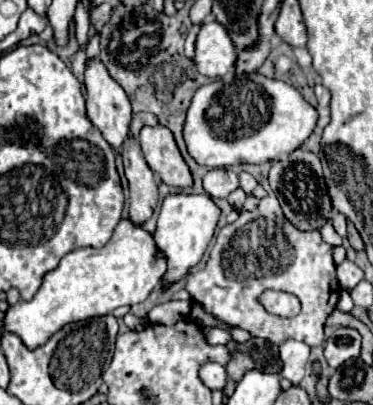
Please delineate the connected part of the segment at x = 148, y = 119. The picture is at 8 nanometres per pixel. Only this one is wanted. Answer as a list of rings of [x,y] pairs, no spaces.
[[[136,113],[132,115],[132,125],[130,125],[130,133],[132,137],[138,137],[138,131],[144,127],[144,125],[156,125],[156,117],[152,113]]]

